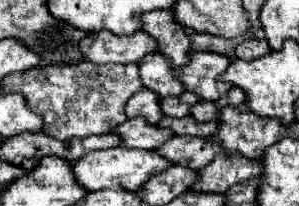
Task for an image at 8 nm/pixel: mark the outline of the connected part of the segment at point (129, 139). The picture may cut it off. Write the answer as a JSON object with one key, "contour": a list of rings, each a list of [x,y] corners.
{"contour":[[[138,118],[126,120],[114,132],[122,138],[120,146],[138,148],[138,150],[154,150],[174,136],[172,132],[166,132],[166,128],[146,124],[146,120],[138,120]]]}

